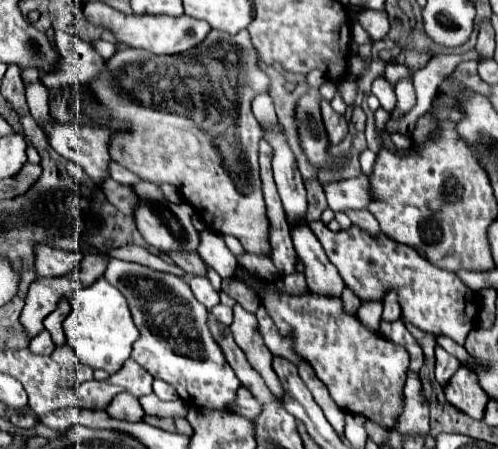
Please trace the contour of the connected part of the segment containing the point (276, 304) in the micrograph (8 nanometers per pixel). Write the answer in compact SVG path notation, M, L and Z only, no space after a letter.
M236 270L234 280L256 292L278 332L292 338L294 352L314 368L316 376L330 390L332 400L342 410L360 414L386 430L396 428L402 414L402 410L398 410L398 380L406 380L410 364L410 356L404 346L398 346L382 334L364 328L354 314L344 310L340 296L322 296L314 292L290 296L266 292L260 278L244 270Z

